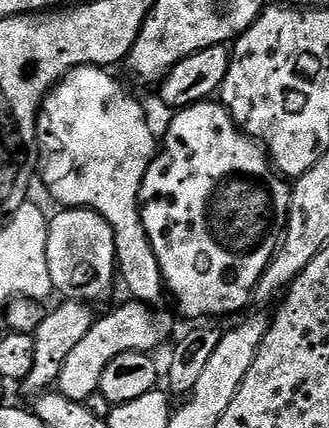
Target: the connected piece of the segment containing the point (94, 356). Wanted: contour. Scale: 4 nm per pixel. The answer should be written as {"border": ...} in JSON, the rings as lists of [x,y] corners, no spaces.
{"border":[[[127,299],[124,305],[116,307],[112,313],[107,313],[98,318],[95,326],[69,351],[65,363],[61,367],[61,375],[57,382],[58,392],[64,393],[69,399],[86,403],[89,395],[99,392],[101,375],[105,367],[117,355],[122,353],[151,353],[159,345],[159,340],[163,337],[163,329],[159,326],[159,321],[154,317],[152,310],[148,306],[142,305],[134,299]]]}

